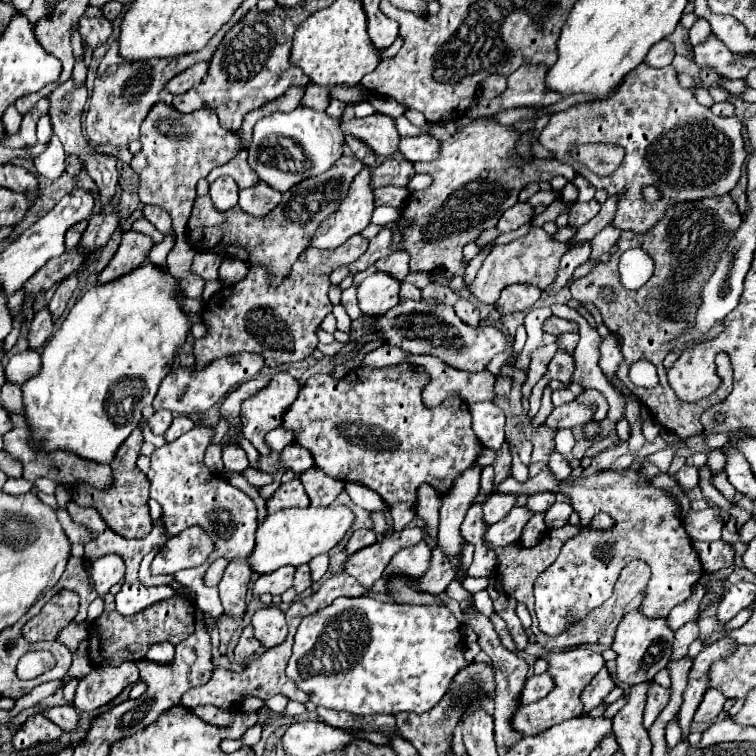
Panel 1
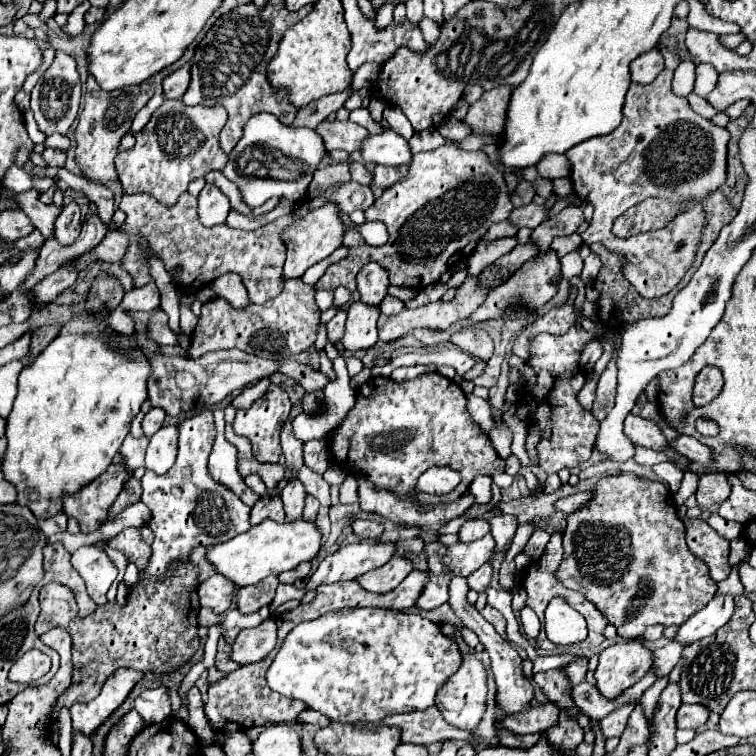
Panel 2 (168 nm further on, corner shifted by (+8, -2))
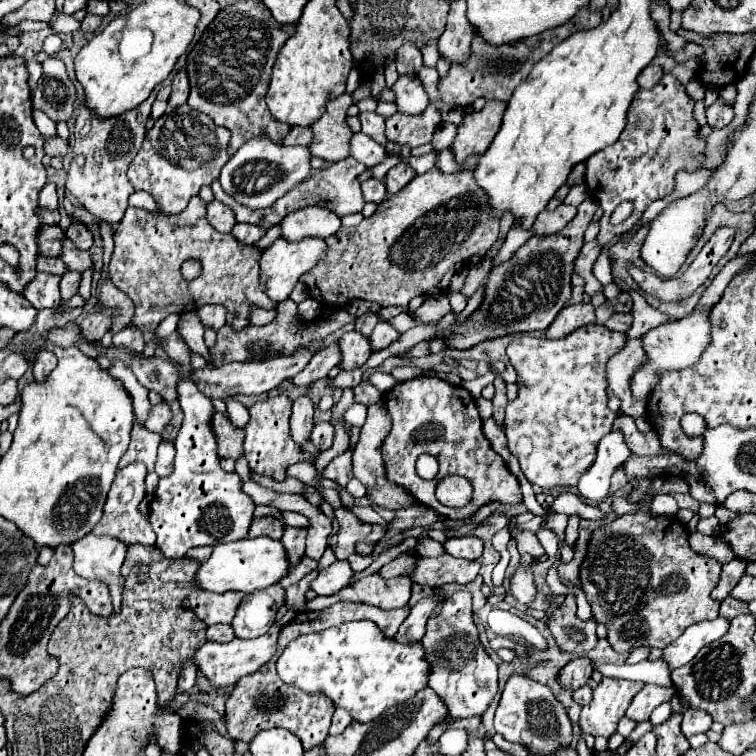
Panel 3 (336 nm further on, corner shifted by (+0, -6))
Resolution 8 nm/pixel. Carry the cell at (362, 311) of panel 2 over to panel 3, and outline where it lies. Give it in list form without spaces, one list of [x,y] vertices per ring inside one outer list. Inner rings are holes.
[[[346,332],[340,340],[338,340],[338,348],[342,354],[342,360],[338,364],[340,370],[354,370],[364,366],[364,362],[370,358],[372,350],[370,350],[370,340],[364,338],[362,334]]]

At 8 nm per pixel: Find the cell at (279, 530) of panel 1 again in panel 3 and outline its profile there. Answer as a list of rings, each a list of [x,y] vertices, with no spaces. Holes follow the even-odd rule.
[[[270,538],[236,540],[228,544],[218,544],[212,556],[200,564],[194,574],[194,584],[204,592],[224,594],[224,592],[254,592],[280,582],[288,574],[288,558],[282,542]]]

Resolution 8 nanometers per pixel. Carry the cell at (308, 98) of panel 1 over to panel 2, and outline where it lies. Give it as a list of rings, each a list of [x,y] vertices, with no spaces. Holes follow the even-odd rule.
[[[352,88],[340,92],[340,94],[332,94],[332,96],[324,96],[316,102],[306,104],[304,108],[298,110],[294,126],[308,126],[308,128],[316,128],[322,120],[326,120],[330,114],[334,114],[338,108],[342,108],[342,104],[346,102],[348,94],[352,92]]]

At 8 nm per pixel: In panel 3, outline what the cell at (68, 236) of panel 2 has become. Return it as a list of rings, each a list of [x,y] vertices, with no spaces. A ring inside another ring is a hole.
[[[74,222],[68,230],[66,230],[66,236],[74,242],[74,246],[76,248],[80,248],[80,250],[90,250],[90,246],[92,246],[92,232],[84,226],[84,224],[80,224],[80,222]]]

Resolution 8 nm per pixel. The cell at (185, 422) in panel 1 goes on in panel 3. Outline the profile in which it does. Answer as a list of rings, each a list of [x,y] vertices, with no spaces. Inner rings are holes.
[[[162,442],[158,448],[158,460],[156,460],[156,474],[160,478],[172,474],[174,466],[174,444],[172,442]]]

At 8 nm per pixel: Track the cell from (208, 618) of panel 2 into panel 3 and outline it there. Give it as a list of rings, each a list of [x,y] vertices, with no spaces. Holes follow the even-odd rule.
[[[210,626],[206,631],[207,640],[210,642],[230,642],[234,638],[232,626]]]

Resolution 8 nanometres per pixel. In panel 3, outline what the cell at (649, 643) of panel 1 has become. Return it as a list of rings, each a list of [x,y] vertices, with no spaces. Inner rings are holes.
[[[604,678],[592,694],[592,700],[582,708],[578,726],[582,734],[612,736],[620,718],[626,714],[632,698],[642,690],[642,682]]]

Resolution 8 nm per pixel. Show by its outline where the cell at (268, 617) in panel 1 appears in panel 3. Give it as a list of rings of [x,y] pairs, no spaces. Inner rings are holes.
[[[272,628],[268,630],[264,636],[252,638],[252,640],[232,640],[228,644],[218,644],[218,642],[206,642],[204,646],[200,646],[194,652],[194,662],[196,668],[202,672],[202,676],[206,676],[214,688],[224,688],[224,686],[232,686],[236,684],[242,676],[256,672],[262,664],[266,664],[270,660],[270,656],[276,652],[276,638],[278,638],[278,630]]]

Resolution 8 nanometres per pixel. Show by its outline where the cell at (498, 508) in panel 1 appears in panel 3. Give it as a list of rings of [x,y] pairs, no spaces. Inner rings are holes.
[[[462,536],[462,538],[448,538],[444,542],[444,550],[454,558],[464,560],[478,560],[482,556],[482,540],[476,536]]]

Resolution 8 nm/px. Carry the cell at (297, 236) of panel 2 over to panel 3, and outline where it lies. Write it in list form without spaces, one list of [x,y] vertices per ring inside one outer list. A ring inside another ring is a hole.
[[[278,238],[270,248],[266,248],[260,256],[260,284],[268,298],[272,298],[272,302],[276,304],[286,300],[294,290],[298,278],[312,270],[312,266],[316,266],[316,260],[324,256],[324,246],[326,242],[320,238],[306,238],[302,242],[284,242],[282,238]]]

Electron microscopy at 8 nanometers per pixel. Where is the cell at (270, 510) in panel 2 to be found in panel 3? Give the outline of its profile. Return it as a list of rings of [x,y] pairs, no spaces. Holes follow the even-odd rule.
[[[266,516],[266,518],[254,518],[248,530],[246,538],[258,538],[258,536],[268,536],[272,540],[280,540],[284,534],[284,526],[278,518]]]

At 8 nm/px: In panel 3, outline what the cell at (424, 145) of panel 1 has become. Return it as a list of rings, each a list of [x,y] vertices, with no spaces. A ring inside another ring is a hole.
[[[362,132],[352,136],[352,140],[350,140],[350,156],[354,160],[362,162],[366,168],[372,168],[372,166],[376,166],[376,164],[380,164],[380,162],[384,162],[388,158],[386,148],[372,142],[372,138],[368,138]]]

